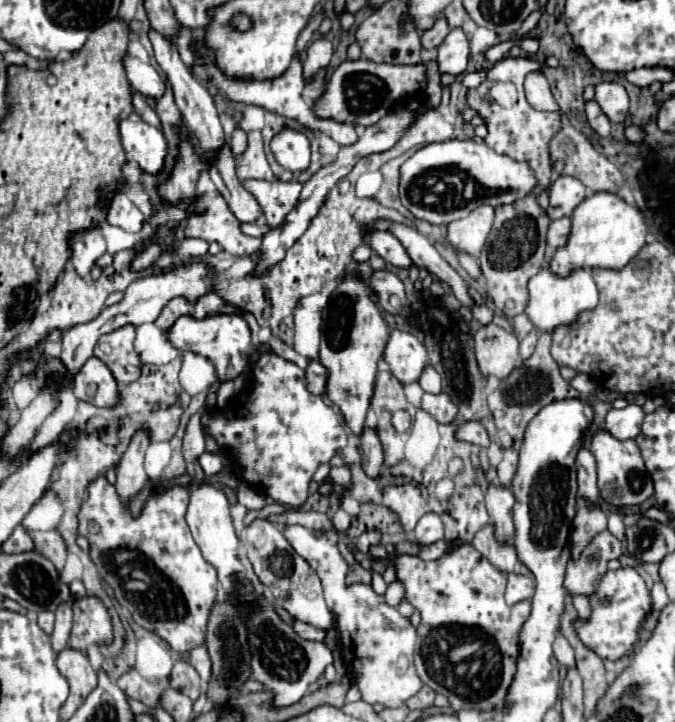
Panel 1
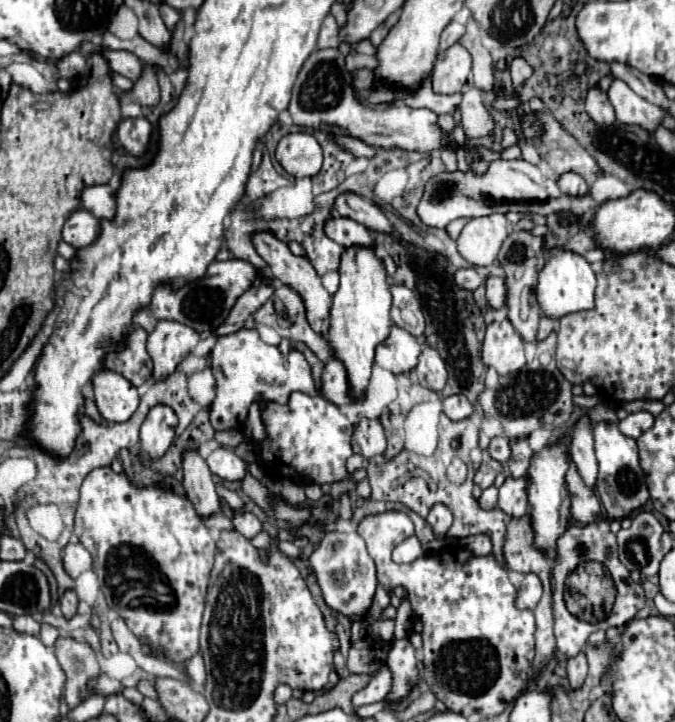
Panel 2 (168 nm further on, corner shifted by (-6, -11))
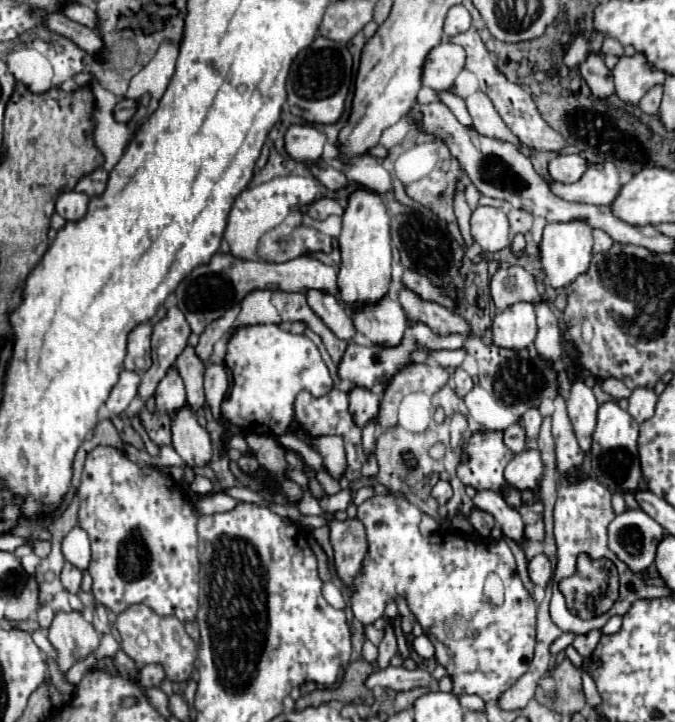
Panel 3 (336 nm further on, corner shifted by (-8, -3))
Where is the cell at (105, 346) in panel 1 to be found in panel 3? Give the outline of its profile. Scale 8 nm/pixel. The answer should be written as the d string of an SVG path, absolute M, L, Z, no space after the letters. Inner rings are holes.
M141 323L137 325L127 339L127 357L125 357L125 369L135 371L135 359L143 357L147 359L151 351L151 325L149 323Z

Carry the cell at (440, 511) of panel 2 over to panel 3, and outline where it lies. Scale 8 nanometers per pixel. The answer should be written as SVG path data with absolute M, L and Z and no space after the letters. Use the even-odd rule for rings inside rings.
M439 481L439 483L433 487L431 495L433 495L433 497L439 501L439 505L445 505L445 503L451 499L451 495L453 495L453 489L451 489L449 481Z

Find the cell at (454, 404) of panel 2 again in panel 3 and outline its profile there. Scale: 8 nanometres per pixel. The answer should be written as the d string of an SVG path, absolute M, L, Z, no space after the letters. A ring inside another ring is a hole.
M455 367L453 371L453 385L455 385L455 391L459 397L465 397L471 389L473 389L473 379L467 371L463 371L461 367Z

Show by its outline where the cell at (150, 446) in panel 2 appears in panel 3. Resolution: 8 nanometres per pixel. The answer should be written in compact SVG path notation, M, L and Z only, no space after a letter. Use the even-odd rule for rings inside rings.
M169 367L165 377L161 379L155 393L155 401L157 401L157 411L163 409L167 413L173 413L185 405L185 385L175 367Z

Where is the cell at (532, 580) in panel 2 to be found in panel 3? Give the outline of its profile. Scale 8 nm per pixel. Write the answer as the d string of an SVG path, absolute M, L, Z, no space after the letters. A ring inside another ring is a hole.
M535 555L531 561L529 561L529 577L535 585L541 585L545 587L547 581L551 579L551 561L547 559L547 555Z

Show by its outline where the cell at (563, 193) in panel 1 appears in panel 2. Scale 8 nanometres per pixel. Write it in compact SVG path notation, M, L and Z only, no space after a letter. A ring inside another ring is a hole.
M565 173L565 175L561 175L557 183L559 183L559 189L565 191L569 197L583 197L583 195L587 195L587 191L589 191L585 179L581 179L581 177L575 175L575 173Z

